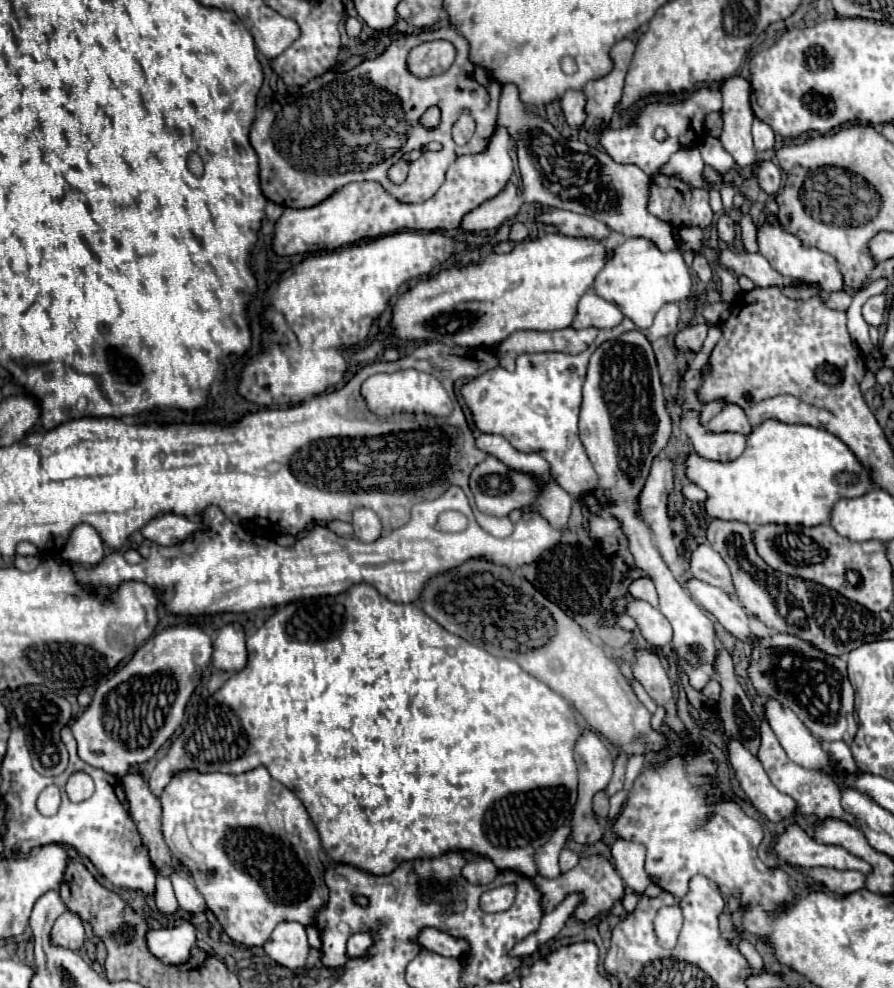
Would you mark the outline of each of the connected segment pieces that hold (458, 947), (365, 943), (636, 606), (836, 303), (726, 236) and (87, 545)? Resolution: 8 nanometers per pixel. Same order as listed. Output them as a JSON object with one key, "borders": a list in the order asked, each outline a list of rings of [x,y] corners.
{"borders":[[[[431,927],[421,931],[419,943],[425,949],[429,949],[437,955],[443,955],[443,957],[459,957],[467,949],[465,941],[457,941],[451,935],[443,933],[443,931],[437,931],[437,929],[431,929]]],[[[357,933],[347,943],[347,955],[359,957],[359,955],[363,955],[363,951],[367,951],[367,947],[371,947],[371,943],[373,943],[373,939],[369,933]]],[[[629,599],[625,605],[625,613],[631,615],[641,631],[641,635],[653,645],[653,647],[663,647],[671,643],[671,625],[659,609],[651,607],[647,601],[641,599]]],[[[835,291],[835,293],[829,293],[827,295],[827,305],[829,307],[839,307],[839,309],[847,309],[851,305],[851,299],[853,295],[849,291]]],[[[723,213],[719,217],[719,221],[717,221],[717,235],[725,243],[733,243],[735,241],[735,223],[727,213]]],[[[83,523],[71,533],[71,539],[65,543],[61,557],[77,565],[97,565],[105,557],[105,547],[99,539],[99,533],[91,525]]]]}

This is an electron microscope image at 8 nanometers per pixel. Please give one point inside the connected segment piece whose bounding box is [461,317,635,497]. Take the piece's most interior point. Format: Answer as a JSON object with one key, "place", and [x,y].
{"place":[535,407]}

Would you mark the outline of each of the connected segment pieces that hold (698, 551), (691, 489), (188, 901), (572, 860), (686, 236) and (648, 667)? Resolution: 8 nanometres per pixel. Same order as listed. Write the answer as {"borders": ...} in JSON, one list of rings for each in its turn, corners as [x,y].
{"borders":[[[[697,545],[689,555],[689,573],[697,579],[703,579],[705,583],[717,585],[729,593],[733,593],[731,573],[723,557],[713,551],[709,545]]],[[[693,483],[683,485],[681,493],[683,493],[683,497],[685,497],[685,499],[689,499],[689,501],[697,501],[697,503],[703,503],[703,499],[707,497],[707,495],[703,495],[703,491],[701,491],[699,487],[695,487]]],[[[171,875],[171,883],[173,883],[175,897],[179,899],[181,909],[185,909],[185,911],[203,911],[203,909],[207,909],[207,903],[205,903],[203,895],[197,891],[195,883],[189,881],[189,877]]],[[[563,849],[563,851],[561,851],[561,855],[559,855],[561,873],[567,873],[569,869],[573,869],[573,867],[577,865],[577,861],[579,861],[579,857],[577,857],[573,851],[569,851],[569,849]]],[[[685,227],[685,229],[681,229],[681,247],[699,253],[701,247],[703,247],[703,229],[701,227]]],[[[635,649],[635,665],[633,665],[635,679],[645,687],[645,691],[667,709],[665,723],[673,727],[679,735],[685,733],[685,727],[675,711],[675,701],[671,697],[671,683],[667,671],[653,649]]]]}

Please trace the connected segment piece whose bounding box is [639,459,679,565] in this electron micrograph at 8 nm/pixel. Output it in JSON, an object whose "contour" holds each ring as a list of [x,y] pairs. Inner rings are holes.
{"contour":[[[655,459],[649,479],[643,487],[643,495],[639,501],[641,507],[639,515],[651,527],[657,549],[669,565],[673,563],[671,559],[679,557],[667,515],[667,495],[671,493],[671,489],[673,489],[673,463],[669,459]]]}

